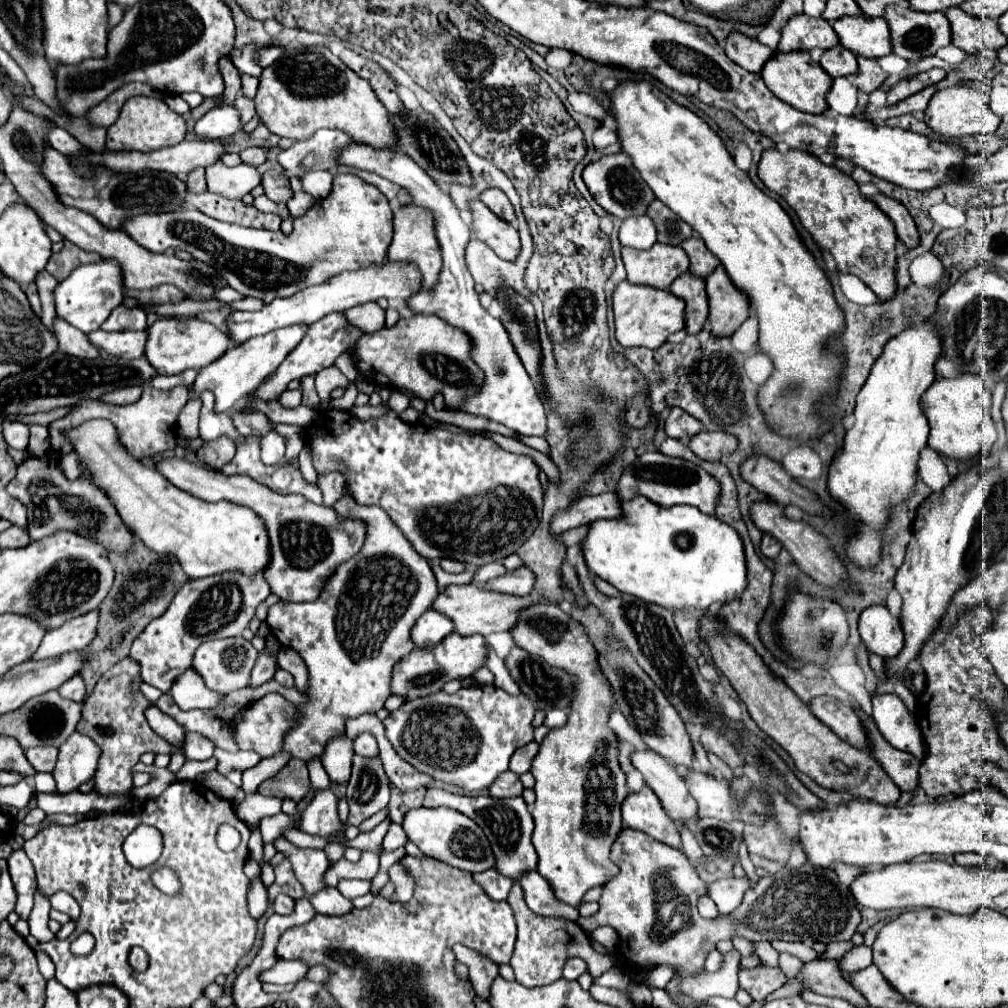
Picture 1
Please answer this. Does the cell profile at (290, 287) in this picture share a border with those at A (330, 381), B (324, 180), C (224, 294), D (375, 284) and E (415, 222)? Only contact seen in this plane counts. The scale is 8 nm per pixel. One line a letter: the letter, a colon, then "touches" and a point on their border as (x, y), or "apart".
A: apart
B: touches (331, 189)
C: touches (235, 289)
D: touches (327, 281)
E: touches (392, 233)

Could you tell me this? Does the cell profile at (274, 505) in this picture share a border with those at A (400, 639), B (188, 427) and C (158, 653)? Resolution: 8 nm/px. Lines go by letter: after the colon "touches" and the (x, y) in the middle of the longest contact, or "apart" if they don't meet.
A: touches (340, 563)
B: apart
C: touches (267, 581)

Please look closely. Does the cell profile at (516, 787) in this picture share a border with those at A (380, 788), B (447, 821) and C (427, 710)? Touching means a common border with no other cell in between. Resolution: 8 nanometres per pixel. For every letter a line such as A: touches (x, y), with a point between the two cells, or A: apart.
A: apart
B: apart
C: touches (497, 777)

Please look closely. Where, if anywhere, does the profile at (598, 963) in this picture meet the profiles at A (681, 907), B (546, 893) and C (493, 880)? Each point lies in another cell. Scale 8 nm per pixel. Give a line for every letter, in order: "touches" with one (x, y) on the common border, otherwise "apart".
A: touches (581, 926)
B: touches (538, 913)
C: touches (509, 891)

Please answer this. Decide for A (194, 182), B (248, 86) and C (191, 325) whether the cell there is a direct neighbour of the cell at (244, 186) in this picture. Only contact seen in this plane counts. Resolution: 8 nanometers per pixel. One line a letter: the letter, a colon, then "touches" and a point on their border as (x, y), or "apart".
A: touches (205, 179)
B: apart
C: apart

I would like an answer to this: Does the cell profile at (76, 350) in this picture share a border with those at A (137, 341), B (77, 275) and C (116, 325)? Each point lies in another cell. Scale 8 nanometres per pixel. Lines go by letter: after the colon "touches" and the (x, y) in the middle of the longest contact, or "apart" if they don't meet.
A: touches (93, 345)
B: touches (72, 325)
C: apart

